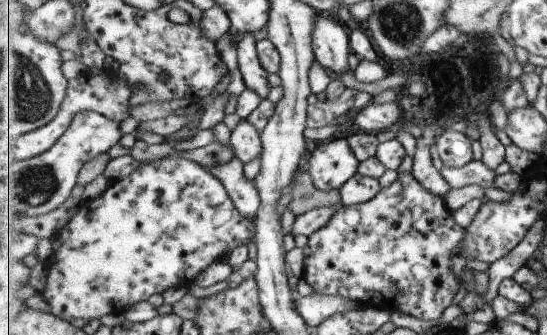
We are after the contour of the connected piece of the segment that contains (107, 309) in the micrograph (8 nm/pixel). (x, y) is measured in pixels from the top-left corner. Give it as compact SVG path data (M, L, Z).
M171 156L170 158L156 160L141 166L130 175L110 183L108 189L95 200L91 200L89 207L84 205L80 211L71 219L71 222L59 231L60 247L53 253L52 263L49 267L49 278L42 297L50 306L50 313L62 319L102 319L104 315L120 314L131 305L145 302L160 293L161 295L169 289L178 286L188 286L195 283L197 277L212 264L225 260L230 252L237 247L248 245L252 241L256 245L257 241L257 221L256 217L246 217L234 203L229 194L229 190L214 174L203 168L197 162L184 159L183 156Z

